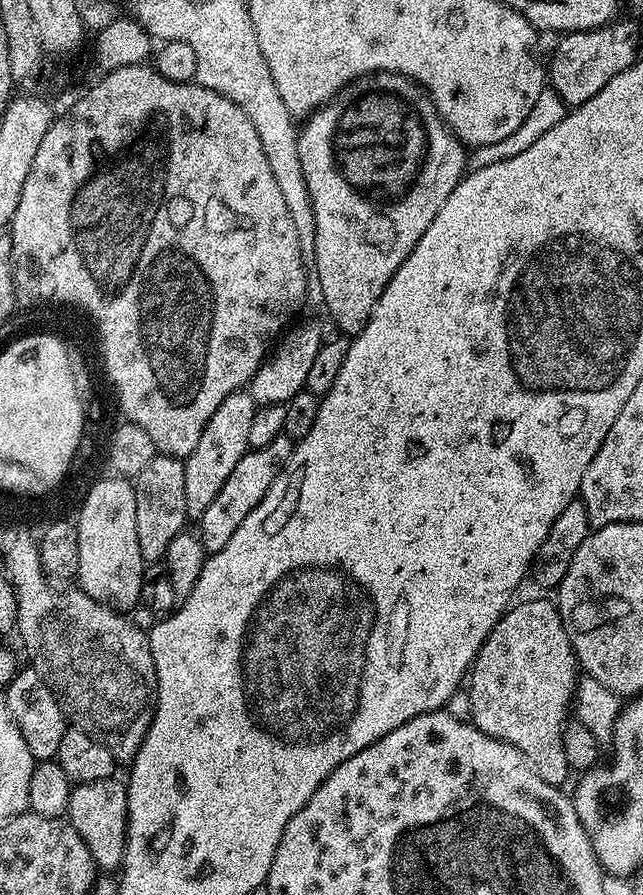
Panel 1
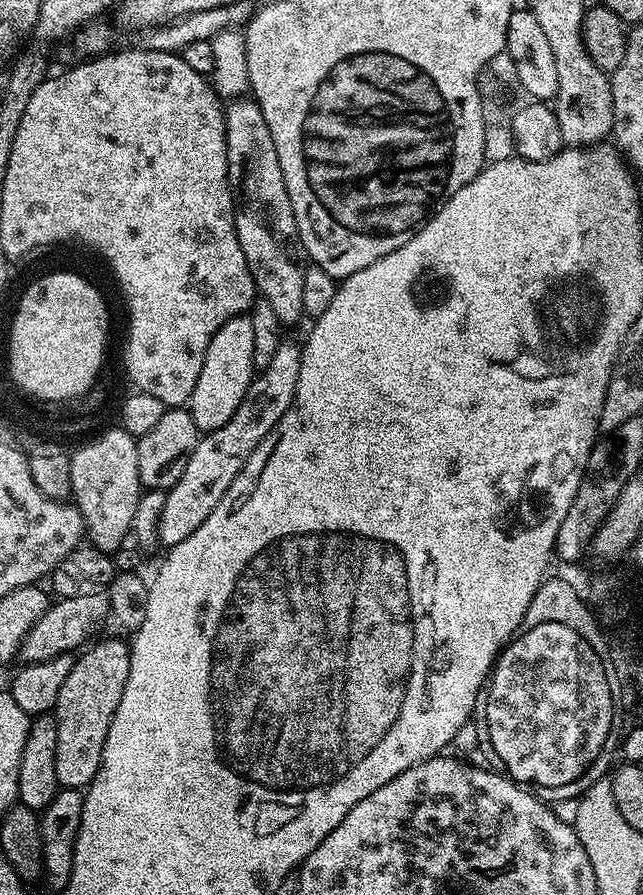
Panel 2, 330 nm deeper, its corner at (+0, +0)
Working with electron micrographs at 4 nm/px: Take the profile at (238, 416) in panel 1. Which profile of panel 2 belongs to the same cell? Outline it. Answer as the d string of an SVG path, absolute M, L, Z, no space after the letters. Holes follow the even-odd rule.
M251 315L230 318L218 330L218 334L210 338L210 346L206 346L206 362L202 362L202 374L198 374L194 394L190 394L186 405L188 413L194 418L194 426L198 426L201 434L218 430L218 426L226 426L226 422L234 418L234 410L242 406L242 398L246 398L257 371Z

